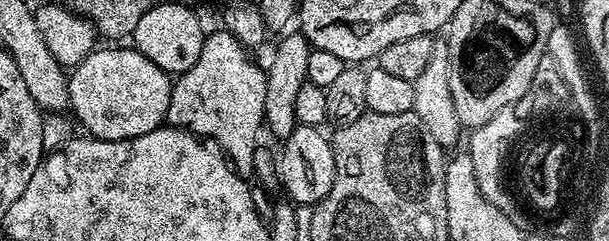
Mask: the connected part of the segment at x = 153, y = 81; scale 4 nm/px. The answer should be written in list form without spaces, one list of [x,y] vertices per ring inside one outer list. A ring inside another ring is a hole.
[[[134,47],[128,49],[96,48],[94,53],[70,70],[67,82],[67,98],[74,120],[84,125],[86,132],[93,137],[106,141],[120,141],[123,138],[145,135],[149,131],[160,128],[167,120],[169,99],[171,98],[172,74],[167,73],[153,59],[140,53]]]

